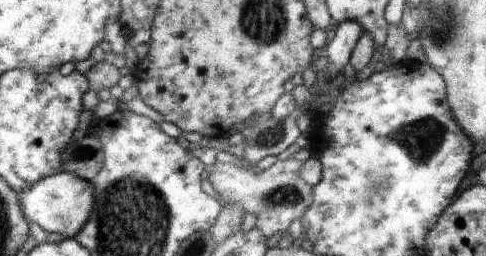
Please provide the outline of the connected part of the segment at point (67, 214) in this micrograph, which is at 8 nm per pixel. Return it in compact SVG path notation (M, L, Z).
M59 172L53 176L42 178L31 188L16 192L19 206L29 223L37 224L48 232L59 232L65 238L75 238L79 230L87 224L91 210L95 206L95 192L89 180L83 180L71 172Z

